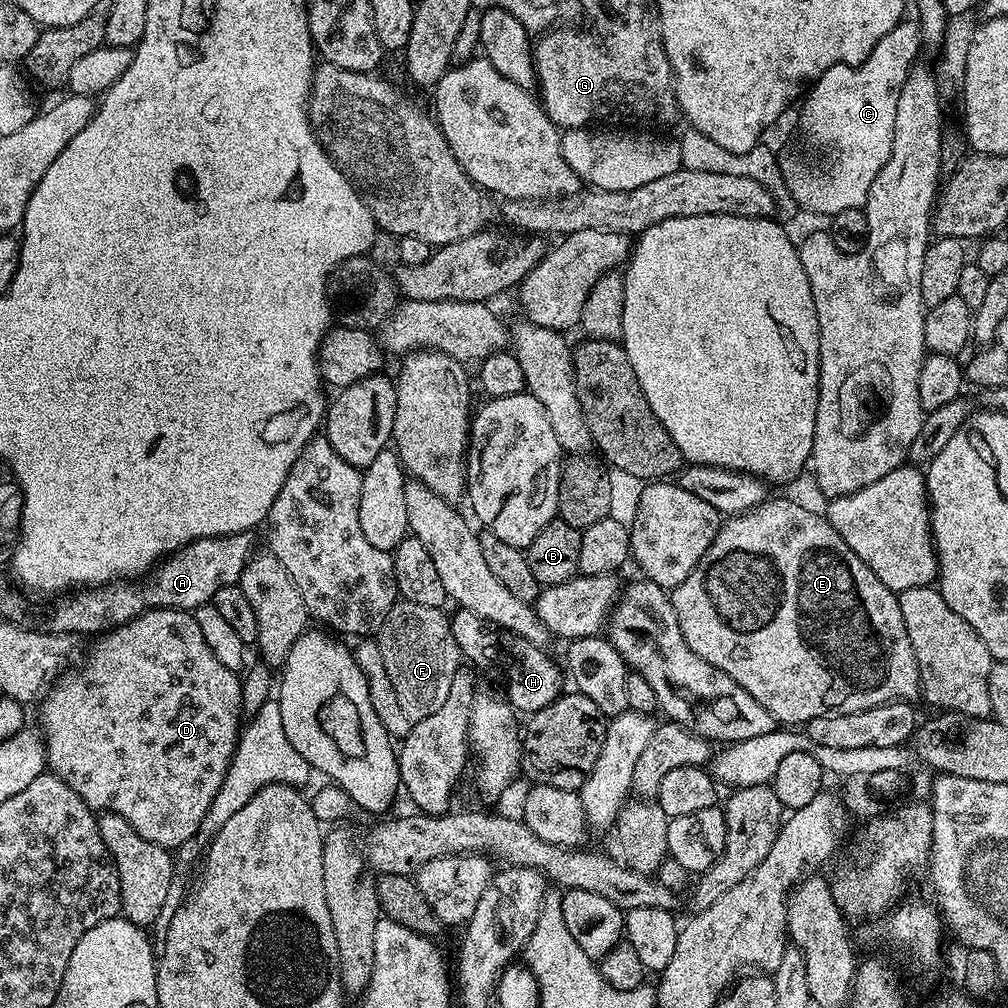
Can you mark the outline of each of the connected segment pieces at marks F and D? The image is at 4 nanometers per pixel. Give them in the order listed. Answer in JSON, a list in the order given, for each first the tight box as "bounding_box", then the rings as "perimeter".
[{"bounding_box":[374,599,462,722],"perimeter":[[[397,599],[374,639],[406,716],[415,722],[434,714],[446,702],[454,674],[462,668],[462,653],[452,633],[449,613],[444,608]]]},{"bounding_box":[38,608,242,850],"perimeter":[[[150,608],[147,612],[143,612],[142,615],[135,616],[128,624],[123,624],[120,628],[114,628],[103,633],[101,640],[104,641],[89,654],[88,661],[81,666],[80,673],[73,680],[68,680],[69,678],[57,680],[55,684],[45,691],[42,699],[39,701],[40,725],[38,725],[38,728],[44,737],[44,755],[46,757],[47,771],[53,776],[62,778],[62,782],[66,782],[66,786],[70,786],[70,790],[74,790],[74,794],[78,794],[78,798],[82,798],[82,802],[86,802],[89,808],[99,810],[100,812],[122,814],[122,818],[126,818],[126,822],[130,822],[130,826],[134,826],[134,830],[138,830],[138,834],[142,834],[142,838],[146,838],[146,842],[154,842],[163,848],[177,850],[176,848],[182,847],[187,840],[191,841],[195,837],[198,826],[202,826],[202,818],[206,818],[206,810],[210,810],[210,802],[214,802],[214,794],[218,794],[218,790],[226,778],[236,744],[240,741],[242,731],[242,709],[240,707],[242,702],[242,694],[240,693],[241,677],[235,672],[226,670],[226,666],[222,666],[222,662],[218,662],[218,658],[214,658],[214,650],[210,650],[210,646],[206,646],[206,638],[202,638],[202,626],[198,626],[195,615],[191,611],[183,608]]]}]

